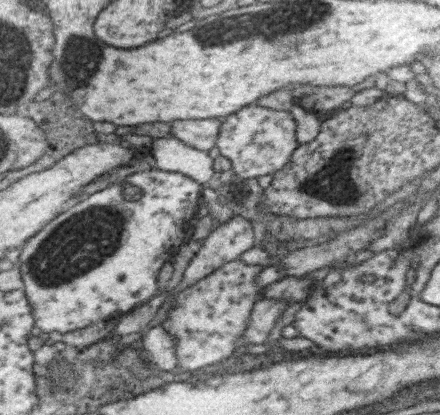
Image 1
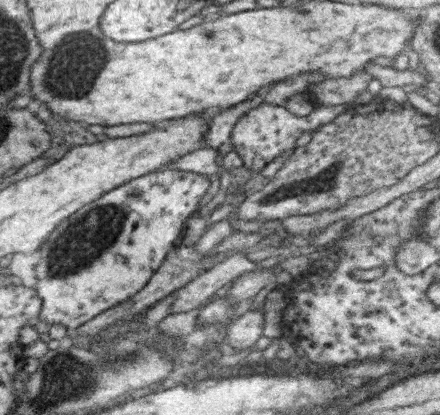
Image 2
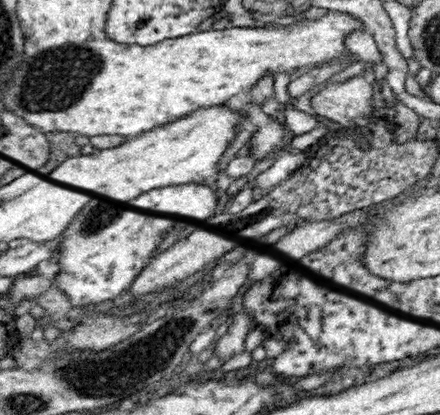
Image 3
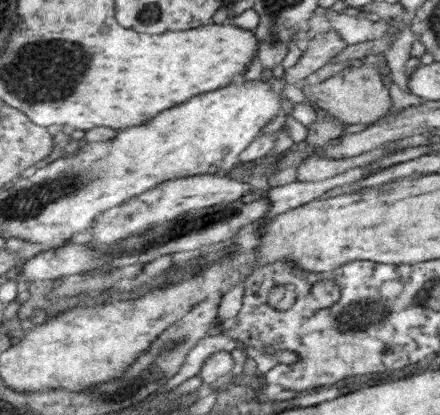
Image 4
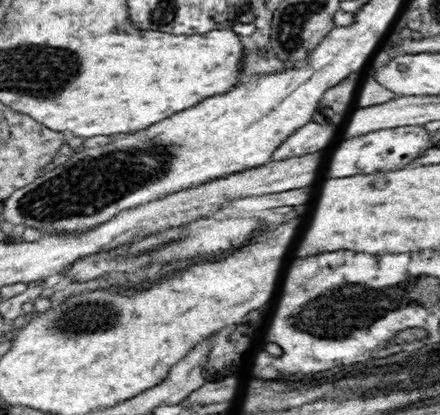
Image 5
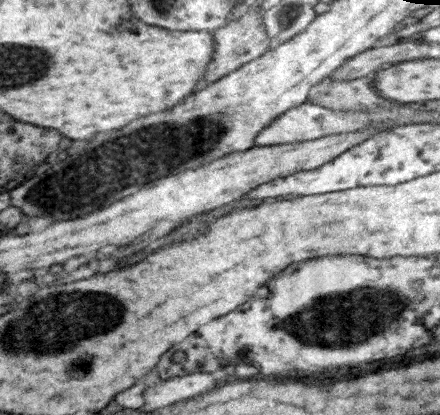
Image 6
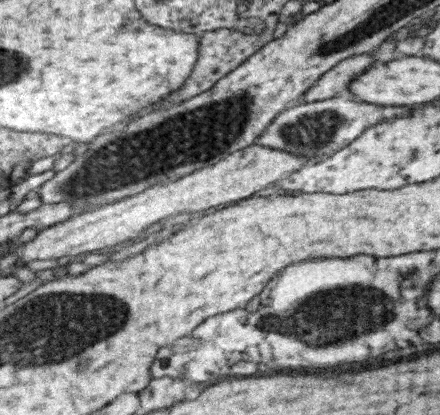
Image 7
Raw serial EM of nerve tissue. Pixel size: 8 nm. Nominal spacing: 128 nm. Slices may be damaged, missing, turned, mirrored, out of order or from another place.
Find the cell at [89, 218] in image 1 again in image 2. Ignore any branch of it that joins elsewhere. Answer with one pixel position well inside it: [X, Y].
[102, 255]

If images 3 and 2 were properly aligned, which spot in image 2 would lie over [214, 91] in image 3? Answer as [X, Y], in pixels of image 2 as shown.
[217, 83]

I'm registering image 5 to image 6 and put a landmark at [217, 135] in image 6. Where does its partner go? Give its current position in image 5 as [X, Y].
[233, 142]

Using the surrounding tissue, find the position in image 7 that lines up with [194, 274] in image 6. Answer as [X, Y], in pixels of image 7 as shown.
[194, 274]

